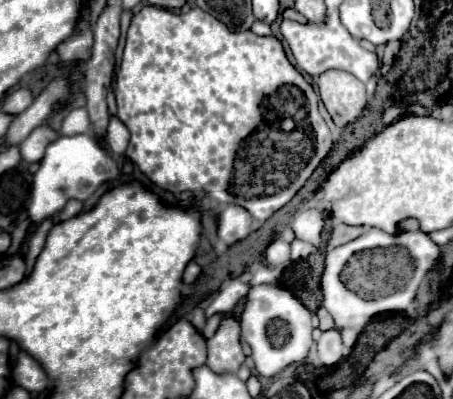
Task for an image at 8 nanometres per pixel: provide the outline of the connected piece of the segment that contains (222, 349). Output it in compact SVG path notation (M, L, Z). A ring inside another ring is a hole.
M234 315L222 319L220 329L208 339L208 361L206 365L214 373L236 373L244 363L246 355L240 345L240 323Z

